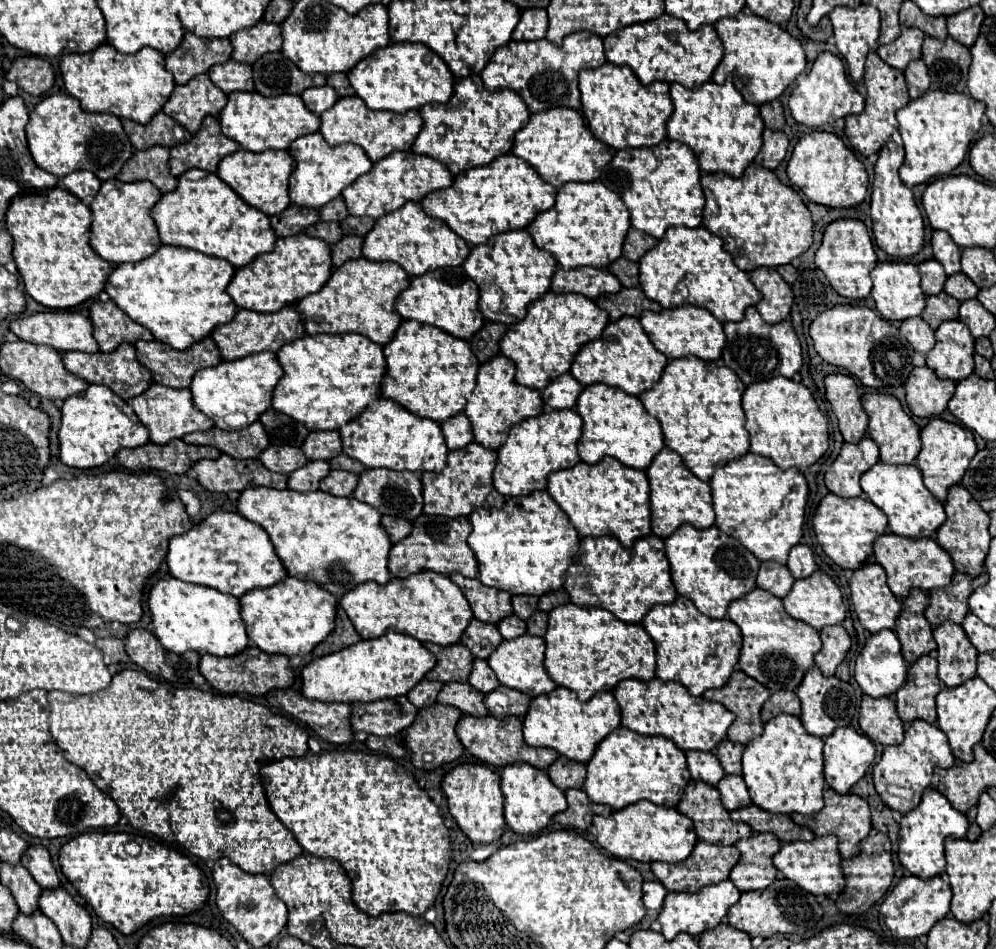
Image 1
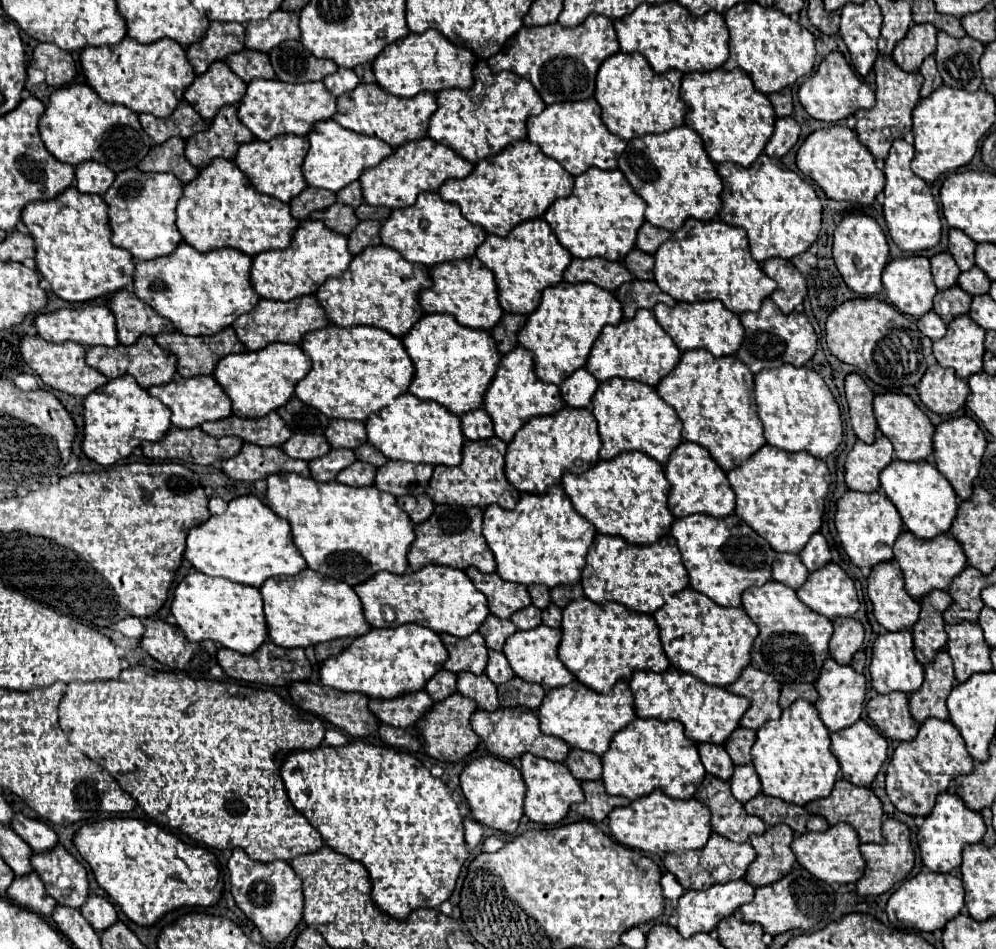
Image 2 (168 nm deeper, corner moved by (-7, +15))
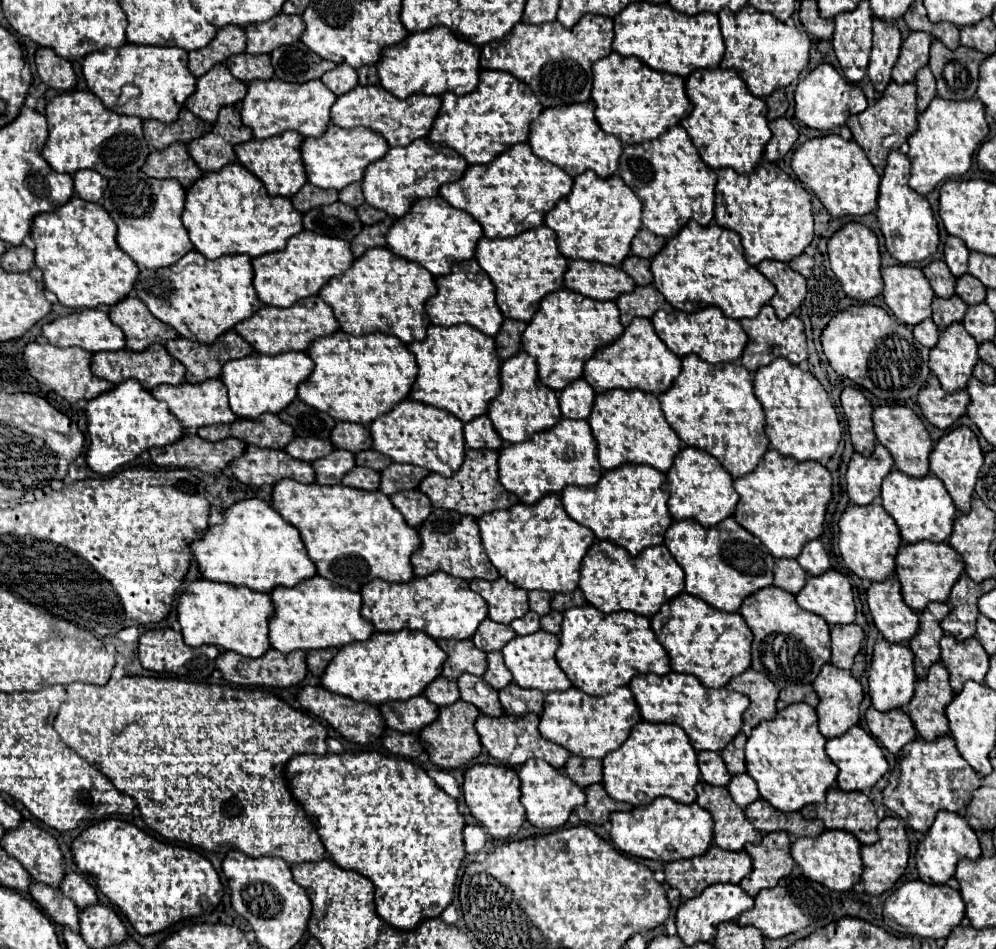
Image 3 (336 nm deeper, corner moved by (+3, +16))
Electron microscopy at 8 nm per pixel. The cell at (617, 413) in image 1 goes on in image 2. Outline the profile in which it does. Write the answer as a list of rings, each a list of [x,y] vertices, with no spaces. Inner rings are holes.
[[[622,377],[602,381],[598,393],[592,397],[592,413],[598,421],[598,433],[602,439],[600,459],[612,459],[622,451],[642,451],[658,463],[666,463],[674,447],[682,441],[682,423],[674,409],[658,397],[654,387],[638,381],[626,381]]]

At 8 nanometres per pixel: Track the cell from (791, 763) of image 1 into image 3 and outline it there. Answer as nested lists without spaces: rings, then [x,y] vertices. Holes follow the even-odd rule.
[[[794,704],[776,714],[774,720],[760,722],[744,748],[746,754],[746,772],[756,780],[760,796],[772,806],[784,812],[798,812],[806,804],[822,804],[826,800],[828,788],[834,784],[838,776],[838,766],[826,754],[826,738],[818,732],[818,716],[816,710],[808,704]]]

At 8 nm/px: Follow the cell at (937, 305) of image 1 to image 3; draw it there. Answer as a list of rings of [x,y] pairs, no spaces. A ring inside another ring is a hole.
[[[952,296],[952,298],[948,298],[948,300],[934,298],[932,310],[934,310],[934,316],[932,316],[934,324],[936,324],[940,330],[946,330],[950,324],[962,322],[968,306],[966,306],[958,296]]]

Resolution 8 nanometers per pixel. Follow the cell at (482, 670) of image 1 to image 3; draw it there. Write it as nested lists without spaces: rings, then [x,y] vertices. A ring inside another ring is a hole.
[[[492,652],[488,654],[488,670],[482,676],[494,690],[502,690],[504,686],[508,686],[512,682],[512,674],[510,670],[504,666],[504,658],[502,652]]]

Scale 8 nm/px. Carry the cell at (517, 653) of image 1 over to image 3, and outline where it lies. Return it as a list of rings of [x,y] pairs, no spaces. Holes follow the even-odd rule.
[[[536,632],[532,636],[516,636],[510,644],[502,648],[506,668],[512,672],[514,682],[520,688],[536,688],[542,692],[554,692],[554,690],[568,690],[572,688],[572,682],[562,672],[562,668],[556,662],[556,650],[560,646],[560,638],[550,632]]]

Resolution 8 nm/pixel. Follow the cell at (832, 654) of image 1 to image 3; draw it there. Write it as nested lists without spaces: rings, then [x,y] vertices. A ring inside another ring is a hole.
[[[838,624],[830,630],[832,636],[832,664],[842,670],[850,670],[854,664],[854,656],[862,648],[864,632],[858,624]]]

